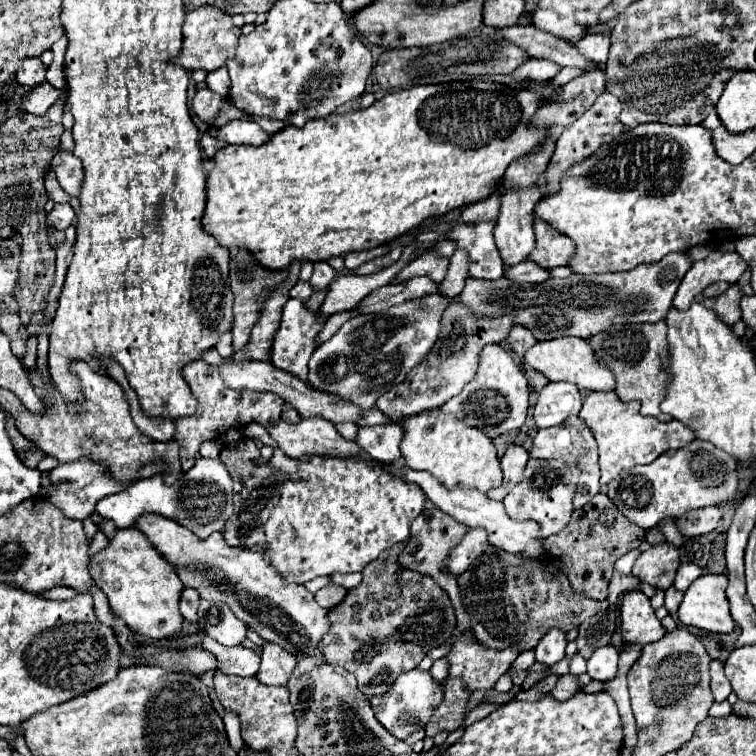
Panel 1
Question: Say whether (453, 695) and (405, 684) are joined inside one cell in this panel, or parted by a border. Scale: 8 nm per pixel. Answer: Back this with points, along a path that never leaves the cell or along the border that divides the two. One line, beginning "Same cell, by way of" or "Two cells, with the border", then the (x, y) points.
Two cells, with the border (425, 729), (426, 725), (430, 722), (430, 719), (432, 718), (434, 711), (437, 710), (437, 708), (442, 704), (442, 701), (444, 700), (443, 683)

